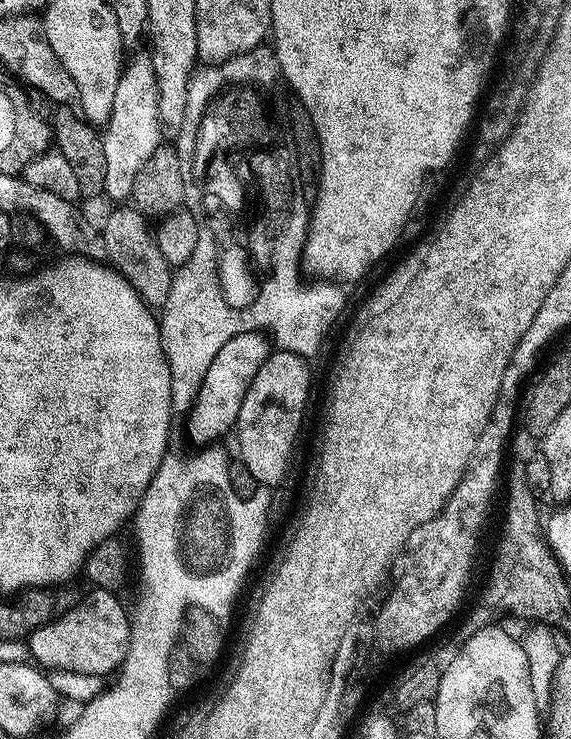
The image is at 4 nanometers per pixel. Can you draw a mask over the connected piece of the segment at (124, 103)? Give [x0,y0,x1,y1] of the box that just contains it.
[102,52,162,202]

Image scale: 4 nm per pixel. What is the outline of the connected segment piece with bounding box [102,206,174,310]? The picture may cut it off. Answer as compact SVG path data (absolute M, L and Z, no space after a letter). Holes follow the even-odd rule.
M116 206L112 213L102 223L102 235L104 238L104 256L111 262L111 265L120 271L130 284L136 282L150 298L147 304L149 308L158 310L158 302L166 302L170 298L170 290L174 286L173 265L162 258L162 252L152 230L148 230L149 217L135 206ZM128 207L128 208L124 208Z

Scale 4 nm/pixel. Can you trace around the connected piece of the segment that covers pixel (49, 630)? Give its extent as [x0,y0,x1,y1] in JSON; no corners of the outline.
[26,587,132,677]

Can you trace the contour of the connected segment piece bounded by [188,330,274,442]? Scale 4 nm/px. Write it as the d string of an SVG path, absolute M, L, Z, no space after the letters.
M257 330L238 334L230 339L218 354L214 354L214 362L210 362L210 370L206 370L206 378L202 378L202 386L192 404L188 419L192 432L200 442L210 442L212 438L224 436L233 431L238 418L238 410L242 410L242 398L246 398L246 390L250 390L250 382L254 382L254 374L266 362L266 358L274 351L273 341L264 337L263 331Z

